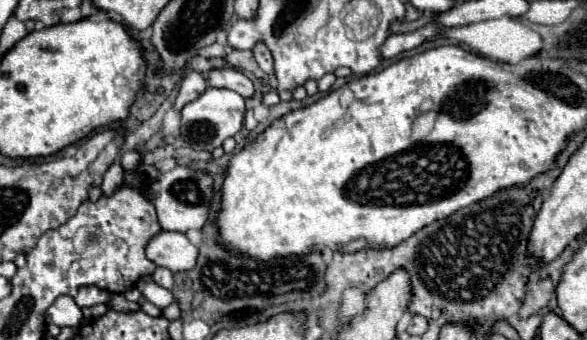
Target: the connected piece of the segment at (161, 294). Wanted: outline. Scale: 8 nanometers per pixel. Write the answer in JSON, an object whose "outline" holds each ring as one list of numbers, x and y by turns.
{"outline":[[150,276,140,278,140,280,136,282,136,288,142,292,144,300,152,302,152,304,154,304,154,306,158,306,160,310,174,302,174,294,172,294,170,290,166,290,166,288,158,286,156,282,152,282,152,278,150,278]]}

